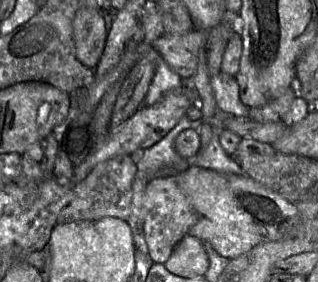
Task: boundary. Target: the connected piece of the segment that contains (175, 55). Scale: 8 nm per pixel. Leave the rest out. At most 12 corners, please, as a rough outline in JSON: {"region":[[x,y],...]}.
{"region":[[200,32],[163,34],[152,43],[183,80],[197,68]]}

